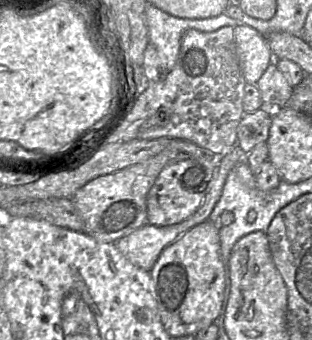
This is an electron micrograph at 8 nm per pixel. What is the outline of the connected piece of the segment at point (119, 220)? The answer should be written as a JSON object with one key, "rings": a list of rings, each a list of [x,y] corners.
{"rings":[[[171,139],[170,143],[157,155],[149,159],[126,167],[117,172],[98,176],[79,188],[70,198],[78,209],[83,222],[84,233],[90,235],[99,242],[114,243],[118,239],[132,233],[147,223],[146,198],[150,188],[153,186],[161,170],[171,163],[185,159],[197,159],[200,156],[214,154],[188,140]]]}

